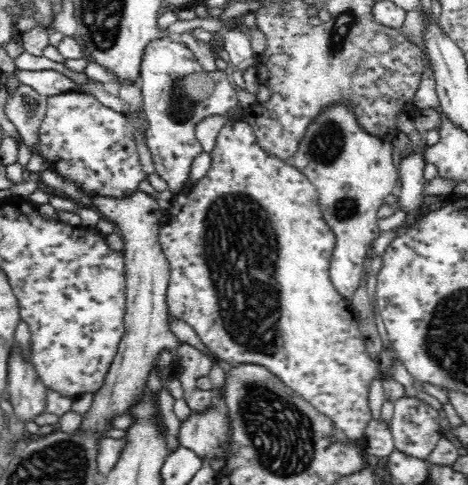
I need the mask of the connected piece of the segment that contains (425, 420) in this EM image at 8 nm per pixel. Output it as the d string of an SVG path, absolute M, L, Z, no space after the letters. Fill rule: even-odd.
M401 397L393 406L394 448L418 460L428 459L443 436L440 426L443 413L420 399L409 397Z

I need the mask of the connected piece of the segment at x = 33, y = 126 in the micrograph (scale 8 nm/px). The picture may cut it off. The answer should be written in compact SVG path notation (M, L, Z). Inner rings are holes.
M21 84L10 92L5 105L6 117L14 123L27 147L38 142L38 130L47 112L47 96Z

